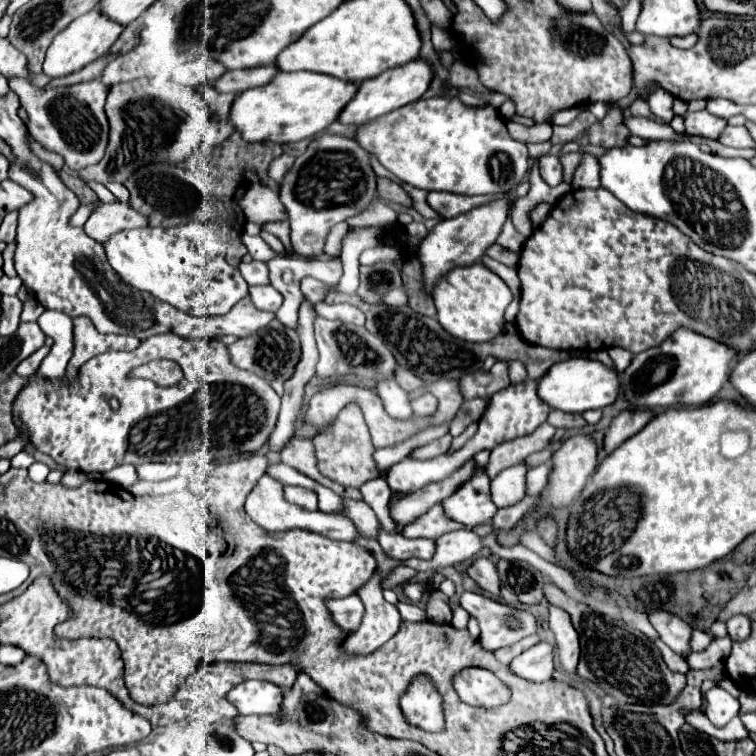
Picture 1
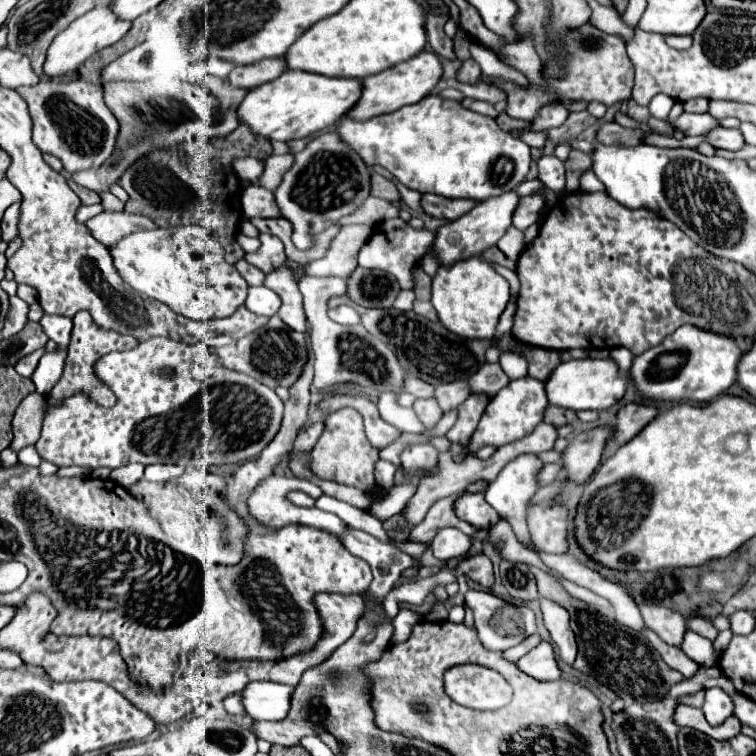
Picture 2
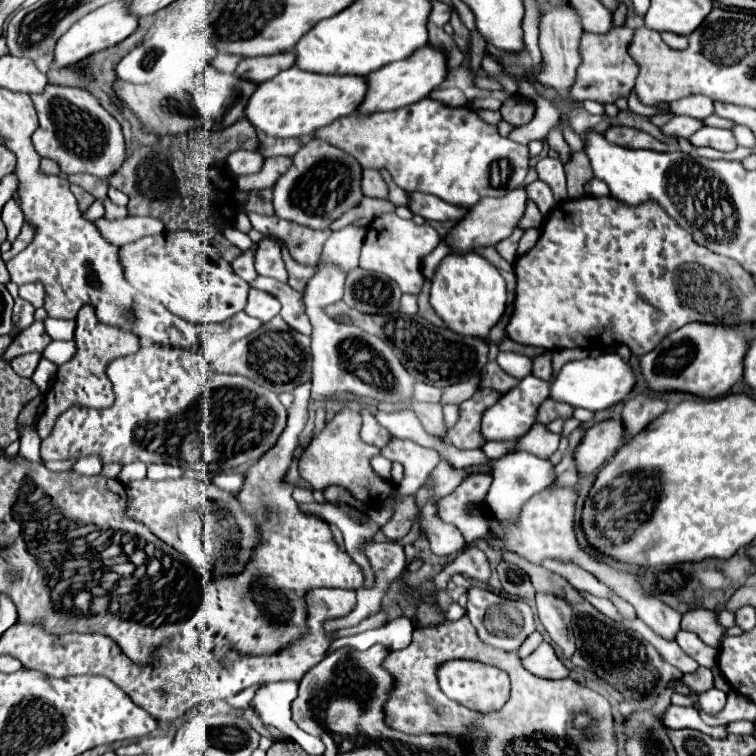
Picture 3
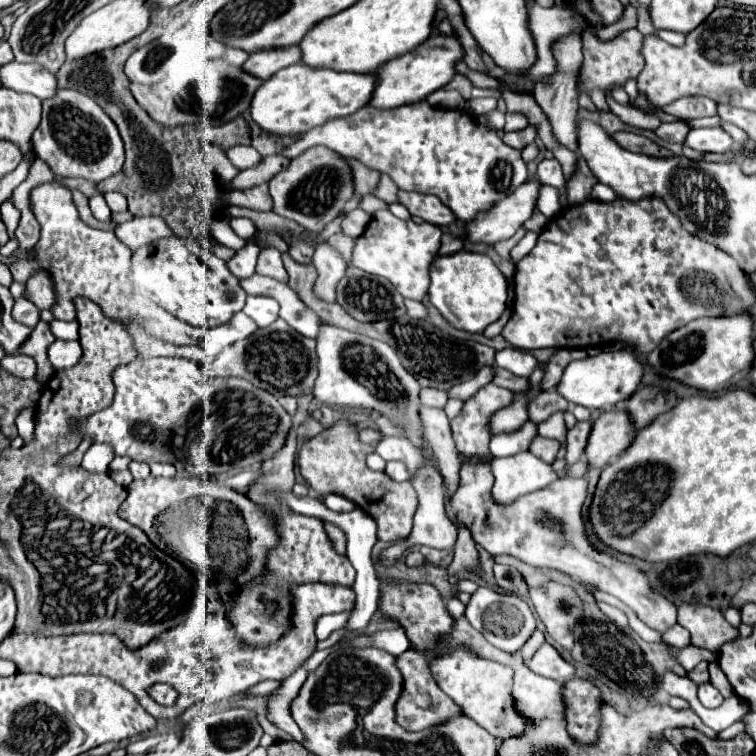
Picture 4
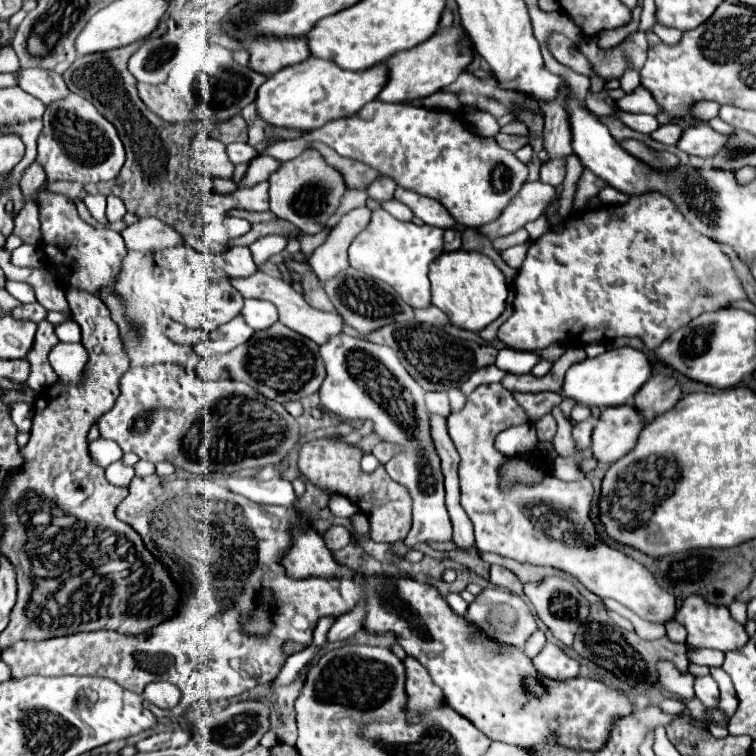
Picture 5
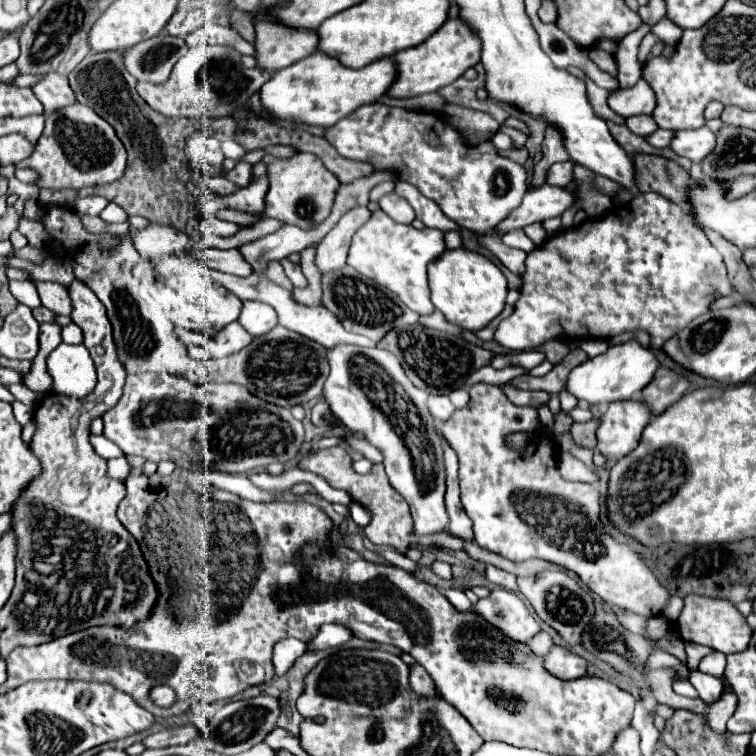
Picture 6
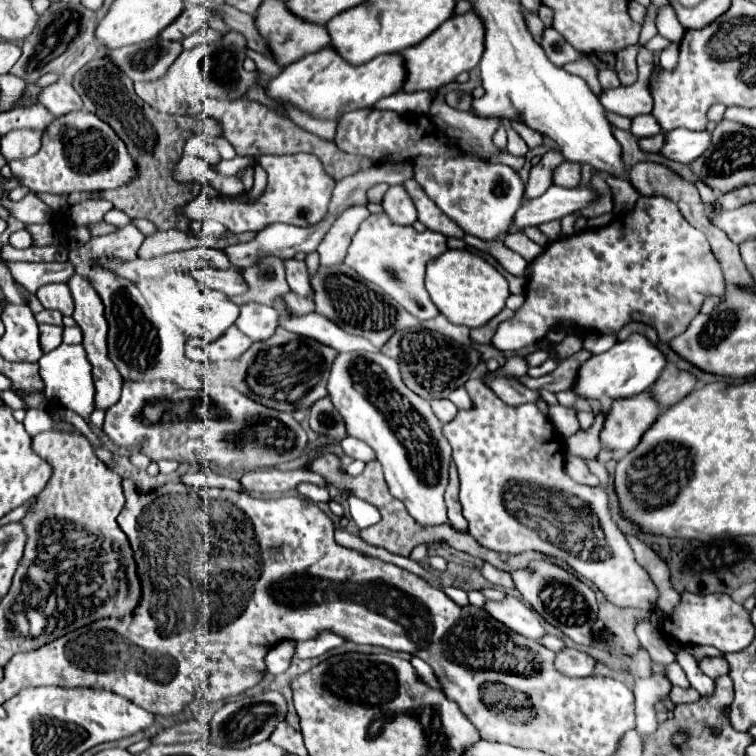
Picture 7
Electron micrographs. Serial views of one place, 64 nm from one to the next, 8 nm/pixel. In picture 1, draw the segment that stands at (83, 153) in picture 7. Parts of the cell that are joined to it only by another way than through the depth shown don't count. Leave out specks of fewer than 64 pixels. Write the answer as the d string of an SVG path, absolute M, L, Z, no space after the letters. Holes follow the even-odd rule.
M14 78L10 80L10 88L18 94L22 106L26 108L32 138L42 148L60 154L70 170L78 172L104 158L108 146L108 116L104 112L108 86L100 80L80 82L66 88L38 88L24 78Z

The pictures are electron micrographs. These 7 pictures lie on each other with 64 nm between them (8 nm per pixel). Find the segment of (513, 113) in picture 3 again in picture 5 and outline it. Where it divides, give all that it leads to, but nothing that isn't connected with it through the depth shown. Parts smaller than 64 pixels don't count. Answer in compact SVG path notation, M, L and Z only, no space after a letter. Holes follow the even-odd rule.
M510 122L506 126L500 128L504 134L514 134L514 136L526 136L528 134L528 126L524 122Z

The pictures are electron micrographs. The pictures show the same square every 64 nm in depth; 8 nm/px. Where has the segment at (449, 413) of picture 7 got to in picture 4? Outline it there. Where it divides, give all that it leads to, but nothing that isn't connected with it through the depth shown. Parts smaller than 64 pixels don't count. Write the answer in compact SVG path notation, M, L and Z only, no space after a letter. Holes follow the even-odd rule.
M426 388L426 390L422 390L422 394L420 394L422 398L422 404L424 406L434 406L434 408L444 408L444 404L448 402L448 394L446 392L442 392L442 390L430 390L430 388Z

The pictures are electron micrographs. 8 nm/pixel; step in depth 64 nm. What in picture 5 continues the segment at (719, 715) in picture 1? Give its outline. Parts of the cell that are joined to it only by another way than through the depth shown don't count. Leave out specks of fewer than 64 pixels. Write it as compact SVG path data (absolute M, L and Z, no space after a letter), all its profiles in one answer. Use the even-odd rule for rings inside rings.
M708 674L708 676L696 676L696 680L694 680L694 690L696 690L696 696L698 696L706 706L716 706L718 696L720 696L720 690L718 690L716 680L714 680L710 674Z

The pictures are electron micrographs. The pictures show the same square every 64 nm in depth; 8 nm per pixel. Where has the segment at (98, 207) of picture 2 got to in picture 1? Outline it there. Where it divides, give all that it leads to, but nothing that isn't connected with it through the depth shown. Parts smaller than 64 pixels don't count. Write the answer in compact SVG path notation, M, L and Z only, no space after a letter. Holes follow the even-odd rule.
M88 204L88 206L80 206L78 210L76 210L76 214L72 216L72 224L74 226L84 226L84 222L88 220L88 216L90 216L90 212L94 210L94 204Z

